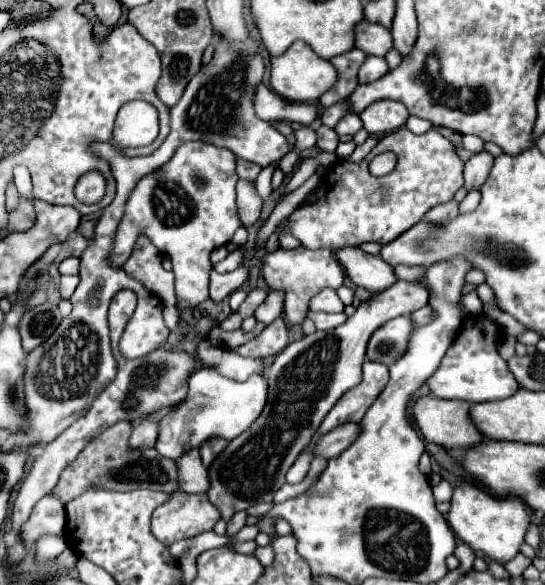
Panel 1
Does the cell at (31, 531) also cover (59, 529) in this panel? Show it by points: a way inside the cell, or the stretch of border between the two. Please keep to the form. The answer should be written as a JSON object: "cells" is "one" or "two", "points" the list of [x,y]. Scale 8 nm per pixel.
{"cells":"one","points":[[45,528]]}

